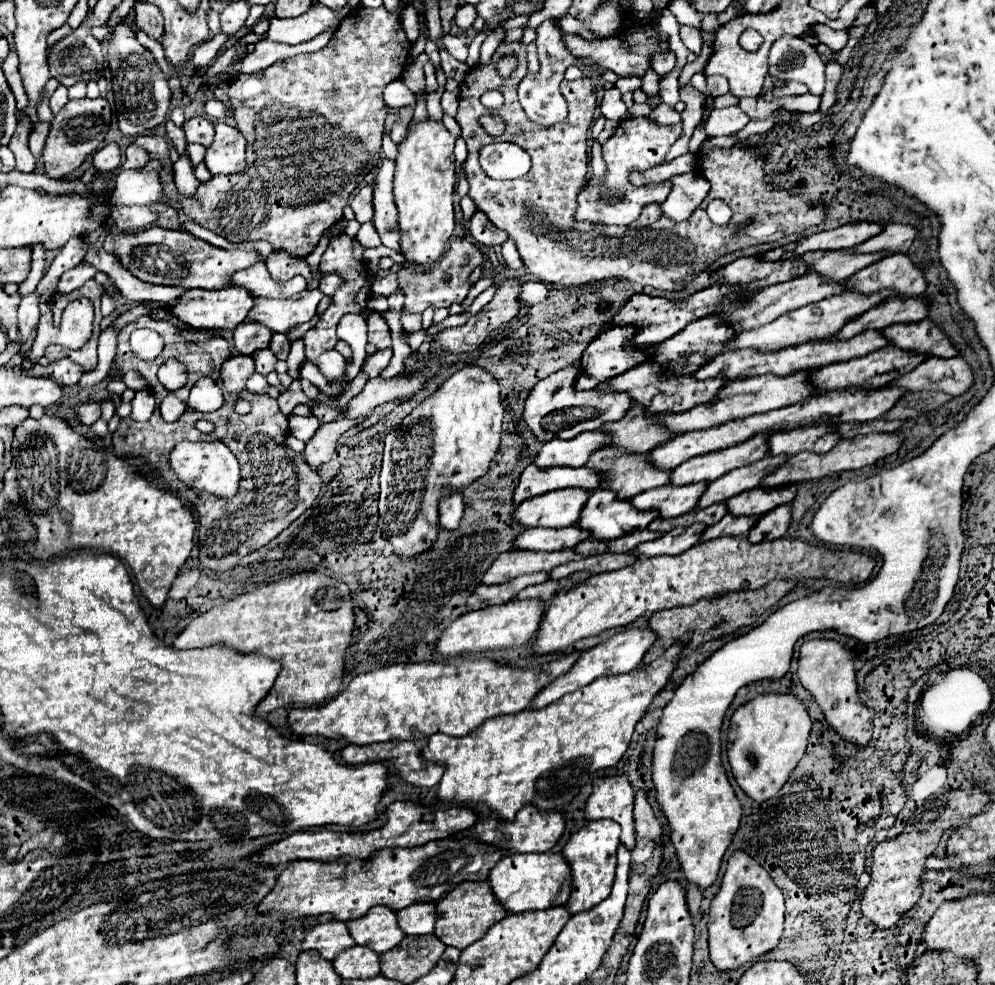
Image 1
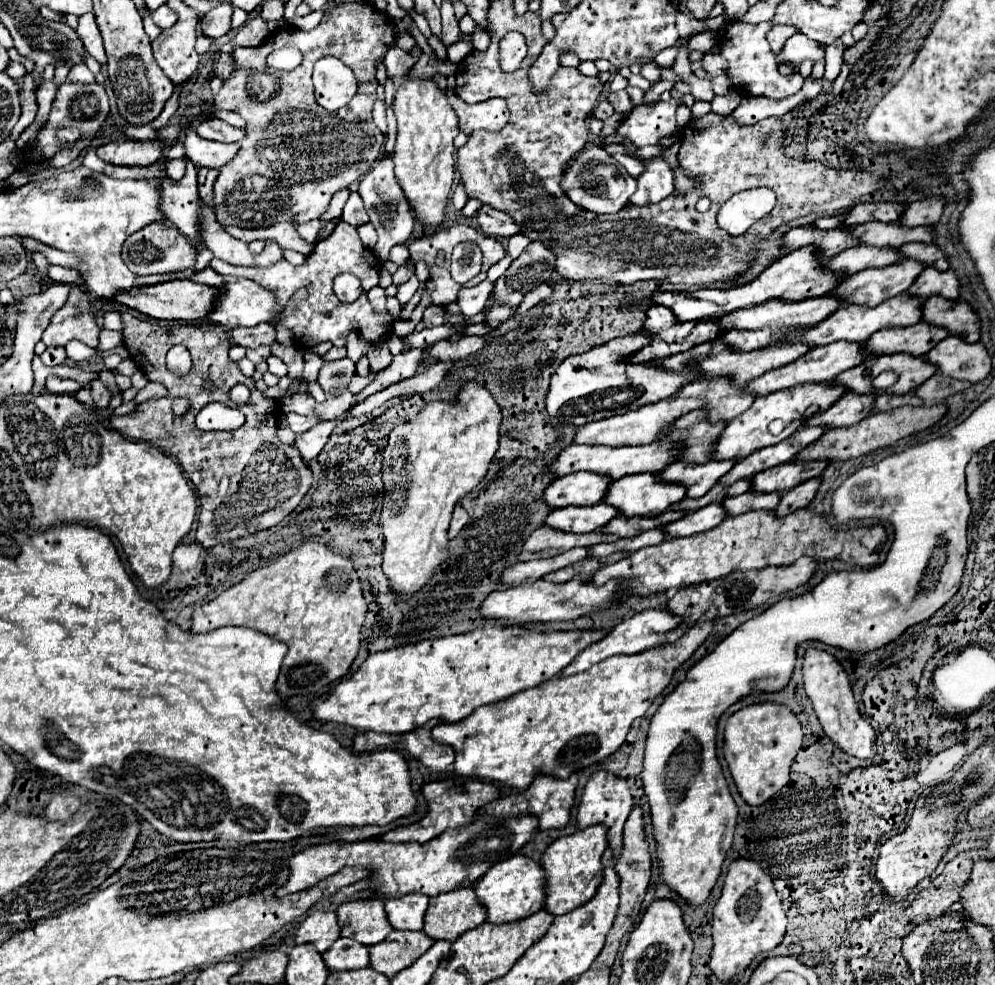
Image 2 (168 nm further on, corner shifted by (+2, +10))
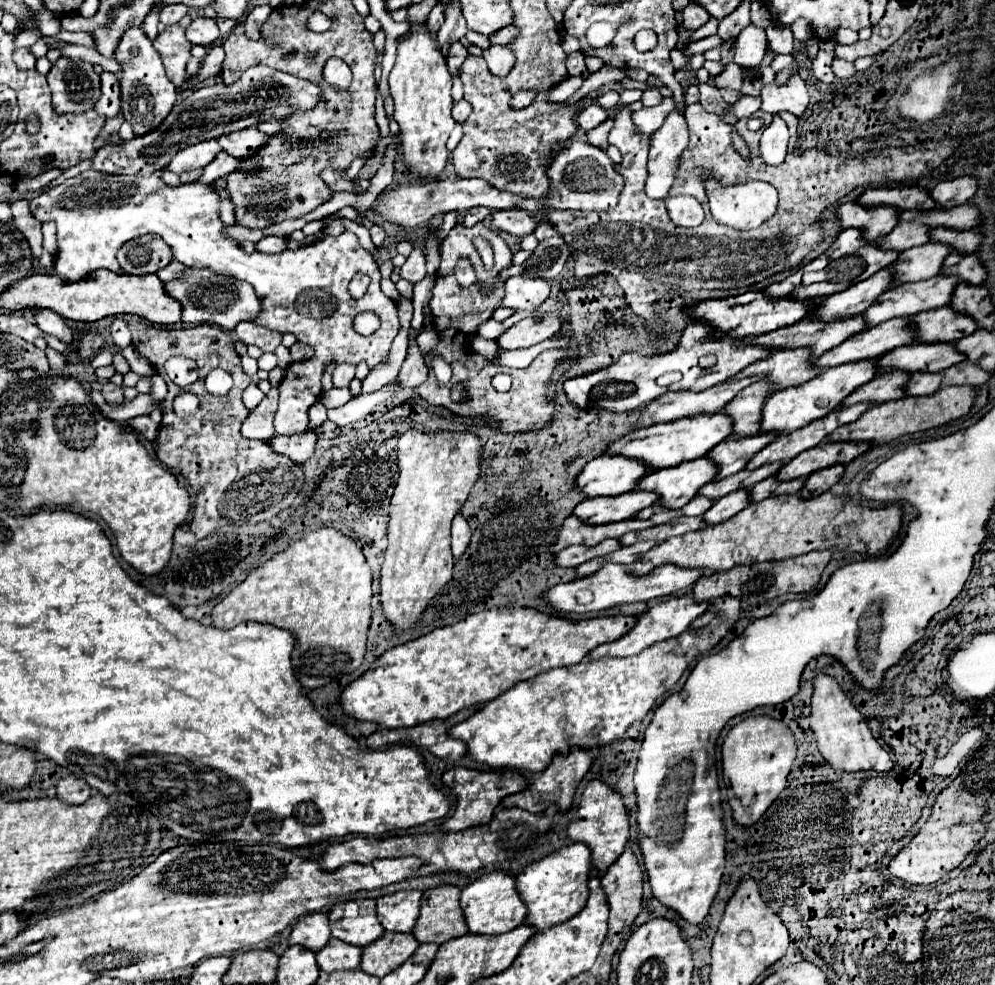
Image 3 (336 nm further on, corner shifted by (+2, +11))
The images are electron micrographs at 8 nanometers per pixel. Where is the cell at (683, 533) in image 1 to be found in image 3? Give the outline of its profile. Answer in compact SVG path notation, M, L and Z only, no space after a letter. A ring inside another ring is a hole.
M737 489L721 499L715 501L715 505L703 515L707 525L715 525L715 523L723 523L727 519L731 519L733 515L737 515L739 511L743 511L747 505L751 505L751 497L749 497L749 489Z

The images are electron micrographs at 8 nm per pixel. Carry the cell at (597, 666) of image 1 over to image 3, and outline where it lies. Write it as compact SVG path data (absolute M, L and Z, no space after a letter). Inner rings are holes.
M691 595L663 601L663 603L655 605L651 611L639 615L635 627L633 627L627 635L623 635L621 639L613 641L613 643L603 643L603 645L595 647L595 649L589 653L589 659L599 659L599 657L629 657L629 655L637 655L637 653L641 653L645 647L651 647L653 643L659 643L659 641L663 641L663 639L677 637L679 633L687 631L689 625L691 625L699 615L703 615L703 613L707 611L707 607L709 607L707 601L697 603Z

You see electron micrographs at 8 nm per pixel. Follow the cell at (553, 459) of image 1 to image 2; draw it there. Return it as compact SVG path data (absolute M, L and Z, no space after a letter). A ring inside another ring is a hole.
M677 398L677 400L663 400L663 402L655 402L655 404L647 404L635 412L627 412L627 414L617 414L611 418L603 418L599 422L589 422L587 426L581 426L575 436L573 436L573 444L589 444L589 446L643 446L643 444L651 444L655 442L657 434L669 426L673 420L677 420L679 416L701 408L705 402L699 398Z

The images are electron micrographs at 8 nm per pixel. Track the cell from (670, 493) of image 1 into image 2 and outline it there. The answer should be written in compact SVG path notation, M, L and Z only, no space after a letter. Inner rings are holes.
M683 462L679 464L669 464L661 472L655 472L655 476L661 482L669 484L681 484L687 490L687 498L701 498L707 494L717 480L727 474L733 468L735 462L705 462L699 466L687 466Z

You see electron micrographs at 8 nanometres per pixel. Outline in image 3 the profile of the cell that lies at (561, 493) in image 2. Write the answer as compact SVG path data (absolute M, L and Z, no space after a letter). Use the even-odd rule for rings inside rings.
M599 455L585 465L577 477L577 485L587 497L613 497L637 489L639 481L649 471L649 465L639 459Z

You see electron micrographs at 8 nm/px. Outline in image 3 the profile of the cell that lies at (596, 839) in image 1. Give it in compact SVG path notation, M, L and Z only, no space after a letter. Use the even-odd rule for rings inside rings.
M573 843L551 853L541 861L527 865L517 875L517 881L515 881L517 893L527 907L527 917L523 923L531 927L535 925L537 931L545 931L553 925L559 925L575 917L585 907L589 897L589 887L587 887L589 861L591 861L589 847L583 843Z

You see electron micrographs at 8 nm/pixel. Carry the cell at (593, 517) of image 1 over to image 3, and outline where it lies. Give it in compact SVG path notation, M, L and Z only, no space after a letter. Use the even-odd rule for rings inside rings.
M701 457L699 461L685 461L671 469L657 469L645 475L639 483L641 491L655 491L661 495L661 505L679 509L687 505L697 491L717 477L717 467L711 459Z

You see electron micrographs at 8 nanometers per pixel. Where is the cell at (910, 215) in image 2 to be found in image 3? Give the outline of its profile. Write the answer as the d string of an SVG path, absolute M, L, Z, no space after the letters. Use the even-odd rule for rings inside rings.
M957 177L957 179L951 179L951 181L941 181L933 191L933 199L937 203L937 207L955 207L955 205L961 205L965 203L967 199L971 199L977 191L977 179L975 177Z

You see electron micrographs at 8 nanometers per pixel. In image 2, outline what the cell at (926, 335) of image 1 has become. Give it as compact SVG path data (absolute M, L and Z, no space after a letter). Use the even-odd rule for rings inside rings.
M929 298L921 306L923 322L931 326L941 326L949 330L951 336L959 336L965 342L979 340L979 320L969 304L961 300L947 300L947 298Z

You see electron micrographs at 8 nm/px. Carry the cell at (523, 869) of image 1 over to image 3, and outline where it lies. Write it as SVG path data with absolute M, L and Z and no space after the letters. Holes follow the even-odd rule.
M493 871L489 875L483 875L469 885L461 889L461 909L465 915L465 923L469 927L469 933L473 935L501 935L509 933L511 929L519 927L525 919L525 905L517 895L515 889L515 877Z

